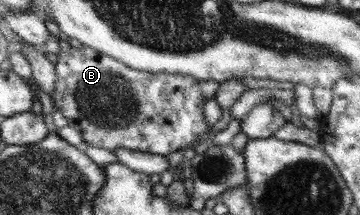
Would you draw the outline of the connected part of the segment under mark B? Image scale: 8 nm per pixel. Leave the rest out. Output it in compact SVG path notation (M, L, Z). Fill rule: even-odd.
M58 36L58 44L60 50L57 52L56 78L51 100L53 106L59 108L68 121L68 126L80 132L83 144L91 144L109 151L122 146L128 150L169 155L181 148L196 146L204 137L207 139L214 136L208 131L213 126L205 122L203 108L207 99L200 90L197 78L187 74L136 70L89 46L72 47L62 36Z

